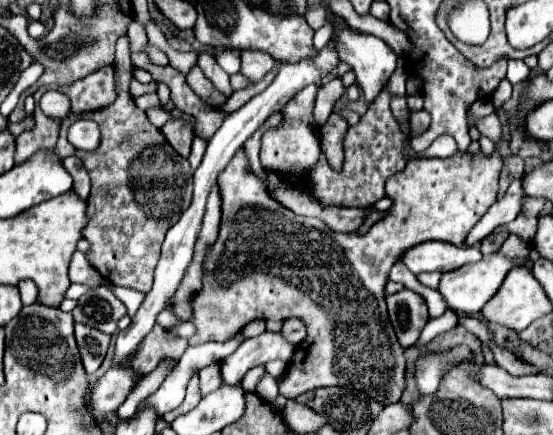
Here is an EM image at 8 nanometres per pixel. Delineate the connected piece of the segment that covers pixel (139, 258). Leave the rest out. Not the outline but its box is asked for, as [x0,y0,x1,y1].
[41,37,193,293]

